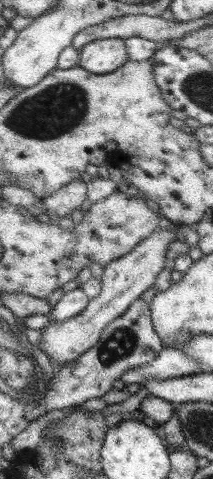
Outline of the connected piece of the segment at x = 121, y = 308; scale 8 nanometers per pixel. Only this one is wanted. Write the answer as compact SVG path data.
M172 223L169 229L161 229L155 234L150 234L130 253L108 263L101 279L101 293L89 301L80 316L60 324L50 324L44 327L42 330L42 351L57 368L72 363L87 354L102 338L106 327L124 316L132 304L146 290L155 285L167 264L167 251L170 243L182 238L178 224L180 223Z

